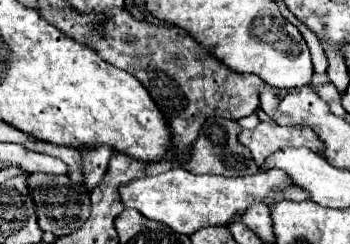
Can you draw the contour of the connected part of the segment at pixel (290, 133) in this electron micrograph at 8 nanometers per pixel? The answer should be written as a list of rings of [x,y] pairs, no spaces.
[[[260,122],[254,130],[242,130],[238,142],[244,144],[258,166],[264,164],[264,158],[284,146],[306,146],[310,150],[322,152],[320,138],[306,126],[278,126],[270,122]]]

